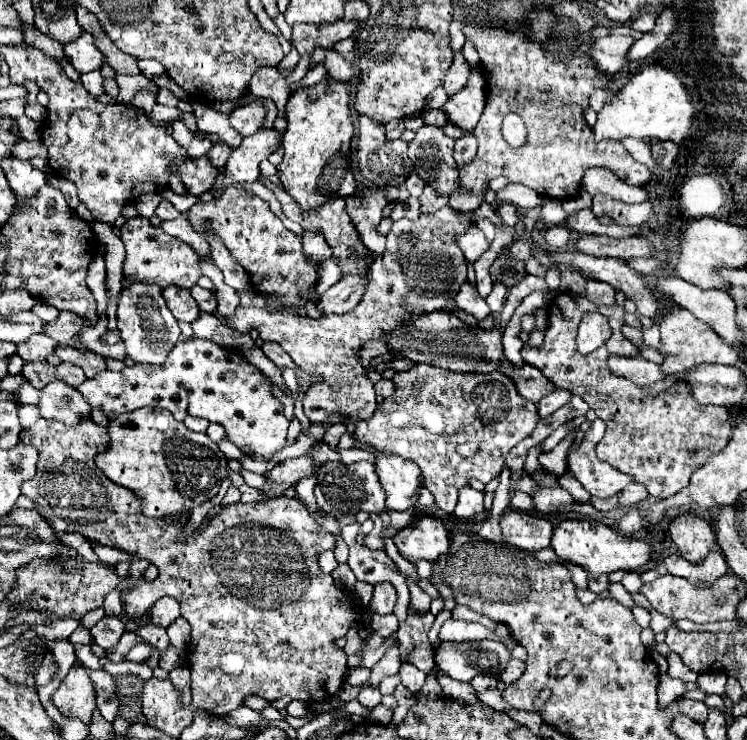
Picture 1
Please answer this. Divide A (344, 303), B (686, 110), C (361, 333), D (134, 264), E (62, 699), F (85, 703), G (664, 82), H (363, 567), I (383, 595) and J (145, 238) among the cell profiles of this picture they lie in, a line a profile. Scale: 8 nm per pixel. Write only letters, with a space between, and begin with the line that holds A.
A
B G
C
D J
E F
H
I

